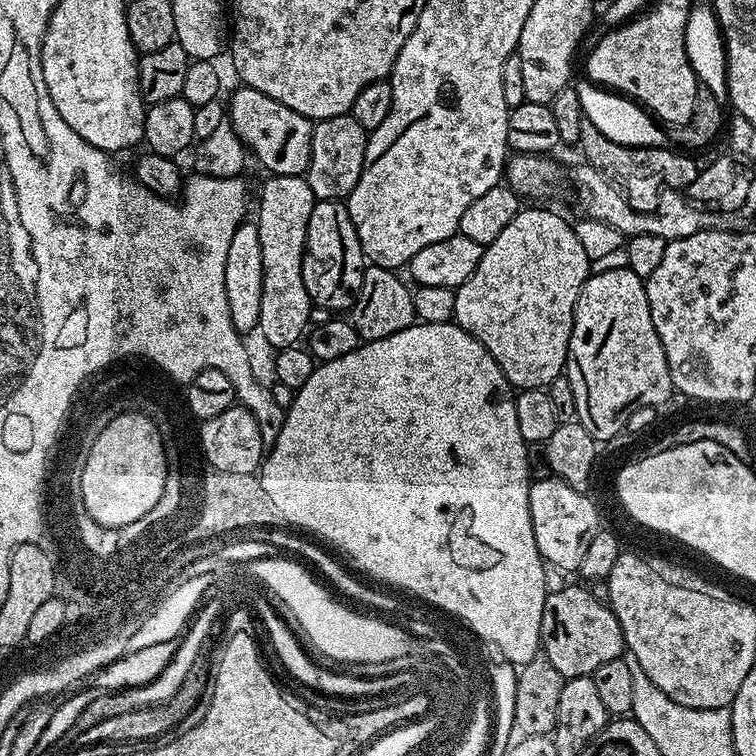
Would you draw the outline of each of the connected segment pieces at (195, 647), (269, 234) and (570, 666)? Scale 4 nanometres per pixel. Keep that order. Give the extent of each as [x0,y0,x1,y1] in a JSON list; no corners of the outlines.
[[72,598,219,734],[254,175,317,350],[540,587,626,678]]

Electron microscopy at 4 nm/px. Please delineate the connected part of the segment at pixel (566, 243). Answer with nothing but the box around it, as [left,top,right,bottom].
[455,206,590,390]

